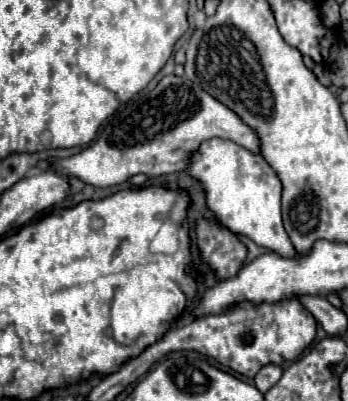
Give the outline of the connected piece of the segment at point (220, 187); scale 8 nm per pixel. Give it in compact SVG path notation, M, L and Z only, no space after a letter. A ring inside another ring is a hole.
M211 138L193 156L189 174L203 184L207 206L225 228L249 236L255 244L279 252L279 256L299 256L281 222L281 182L261 156L231 140Z

